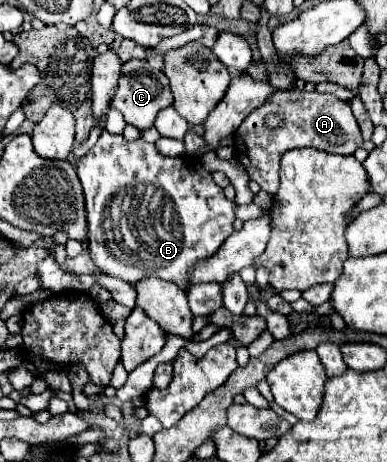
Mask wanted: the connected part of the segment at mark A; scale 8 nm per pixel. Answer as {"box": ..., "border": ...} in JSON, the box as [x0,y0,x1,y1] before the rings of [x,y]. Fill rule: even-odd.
{"box":[235,88,363,196],"border":[[[299,88],[271,94],[263,106],[253,110],[241,122],[241,126],[235,132],[237,160],[245,166],[249,178],[255,180],[261,186],[261,190],[273,196],[279,190],[279,160],[287,150],[311,146],[323,152],[345,156],[345,154],[353,154],[361,144],[363,144],[363,138],[359,136],[359,126],[355,124],[355,118],[351,114],[351,106],[347,100],[341,100],[333,94],[303,92]],[[269,112],[279,112],[285,116],[283,128],[277,128],[275,132],[267,132],[267,128],[263,128],[263,118]]]}

